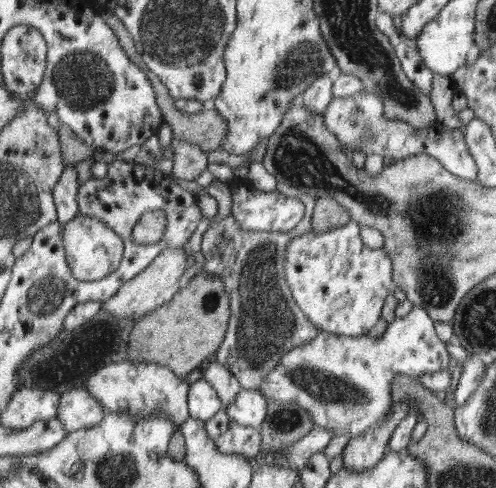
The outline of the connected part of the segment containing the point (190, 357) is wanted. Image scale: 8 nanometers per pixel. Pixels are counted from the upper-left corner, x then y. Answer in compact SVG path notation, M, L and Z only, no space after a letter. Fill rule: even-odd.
M205 273L195 276L187 285L171 302L142 317L144 320L138 322L130 343L135 362L158 362L180 378L186 378L186 374L216 352L231 320L231 298L220 276Z

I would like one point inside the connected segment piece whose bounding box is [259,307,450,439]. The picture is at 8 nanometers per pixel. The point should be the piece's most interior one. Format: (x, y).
(346, 383)

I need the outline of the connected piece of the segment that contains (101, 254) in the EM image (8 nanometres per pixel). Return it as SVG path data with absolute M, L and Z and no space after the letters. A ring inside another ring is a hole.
M78 214L64 225L63 242L68 265L79 281L101 281L115 272L123 261L123 238L102 219L98 220L90 215Z

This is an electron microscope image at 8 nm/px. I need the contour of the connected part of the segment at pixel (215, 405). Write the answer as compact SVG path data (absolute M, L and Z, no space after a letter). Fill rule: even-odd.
M204 379L190 385L187 404L190 406L190 416L204 422L212 418L224 406L216 390Z

